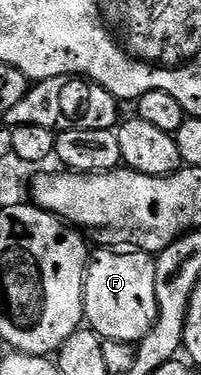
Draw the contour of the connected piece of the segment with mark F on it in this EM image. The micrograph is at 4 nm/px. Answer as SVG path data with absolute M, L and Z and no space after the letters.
M101 247L85 267L85 321L106 341L141 341L157 322L154 254Z

